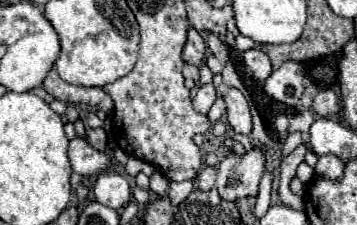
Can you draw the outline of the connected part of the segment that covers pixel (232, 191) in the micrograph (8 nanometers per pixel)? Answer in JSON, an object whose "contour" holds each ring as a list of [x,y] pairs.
{"contour":[[[262,149],[246,151],[244,155],[228,153],[218,165],[216,189],[222,199],[236,201],[258,195],[258,185],[266,169],[266,155]]]}

